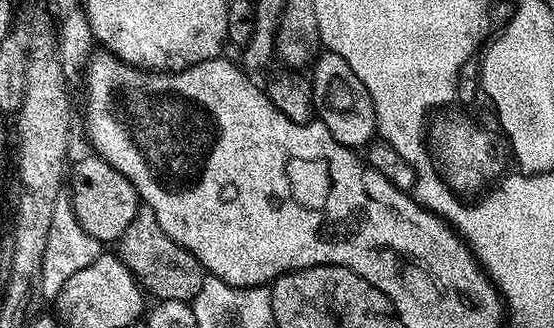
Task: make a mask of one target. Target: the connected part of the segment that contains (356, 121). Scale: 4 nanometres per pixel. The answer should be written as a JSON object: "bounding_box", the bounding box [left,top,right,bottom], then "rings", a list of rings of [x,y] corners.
{"bounding_box":[308,51,378,151],"rings":[[[329,51],[317,54],[310,71],[308,80],[314,111],[317,120],[322,121],[328,131],[332,131],[332,139],[355,151],[375,140],[378,131],[376,107],[372,103],[372,95],[368,95],[368,87],[364,87],[364,83],[356,79],[356,71],[352,71],[352,67],[348,67],[348,63],[340,59],[340,55]]]}

